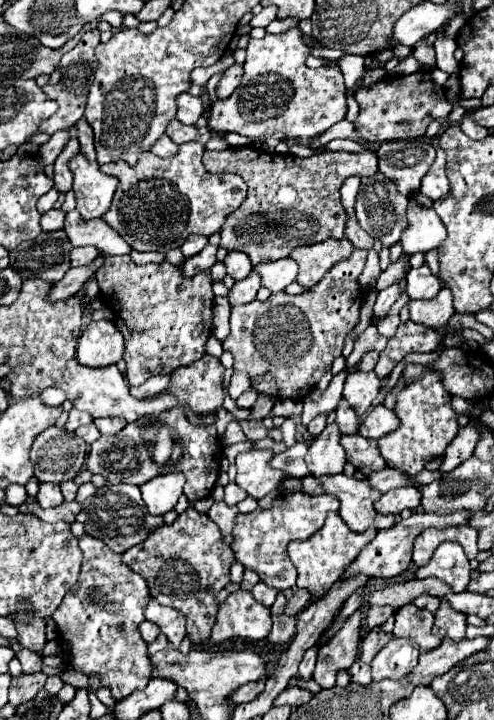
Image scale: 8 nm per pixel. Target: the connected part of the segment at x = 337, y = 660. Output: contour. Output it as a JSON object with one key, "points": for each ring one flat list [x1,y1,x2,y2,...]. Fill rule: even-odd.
{"points":[[355,611,345,621,345,625,333,635,333,639,329,639,325,645,319,647,313,681,319,683,321,689,335,687,337,671,349,669,355,663,359,645,359,625,361,625,361,611]]}

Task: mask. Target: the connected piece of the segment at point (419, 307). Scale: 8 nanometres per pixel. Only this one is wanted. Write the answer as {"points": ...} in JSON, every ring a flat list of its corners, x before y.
{"points":[[443,287,435,299,411,301,409,313,411,313,413,323,421,323,421,325,427,325,427,327,447,325,449,317,455,313,453,301,451,301,451,291,447,287]]}

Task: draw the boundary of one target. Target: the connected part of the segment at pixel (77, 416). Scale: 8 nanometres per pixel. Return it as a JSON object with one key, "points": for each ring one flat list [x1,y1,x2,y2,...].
{"points":[[71,409,69,411,69,421,67,421,67,425,65,425,65,431,75,431,79,425,87,425,87,423,93,423,93,417,91,415,87,415,85,411,75,411,75,409]]}

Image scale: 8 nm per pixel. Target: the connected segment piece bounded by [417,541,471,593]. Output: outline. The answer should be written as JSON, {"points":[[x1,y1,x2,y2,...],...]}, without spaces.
{"points":[[443,543,439,549,435,549,431,561,425,567,417,569,417,577,439,577,443,579,455,593,461,593,467,589,471,565,467,555,463,553,463,547,459,543]]}

